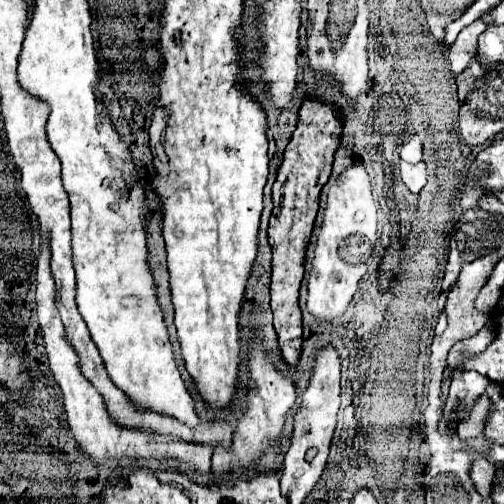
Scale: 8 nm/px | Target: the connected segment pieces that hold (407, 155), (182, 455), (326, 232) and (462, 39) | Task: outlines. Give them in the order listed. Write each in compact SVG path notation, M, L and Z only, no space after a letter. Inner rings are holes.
M412 136L408 144L402 146L402 152L400 152L400 158L410 162L410 164L416 164L420 162L423 156L422 144L420 144L420 138L418 136Z
M46 238L40 242L42 252L38 256L38 266L36 266L36 304L38 304L38 320L40 328L44 332L44 342L46 342L46 356L50 362L50 368L54 372L54 378L58 380L62 392L64 392L64 406L68 412L68 422L74 432L76 442L80 444L80 450L88 454L96 464L108 464L110 468L114 466L126 466L126 462L136 460L136 458L180 458L184 462L192 462L192 468L198 470L210 470L210 456L212 448L206 444L192 444L184 438L178 436L162 436L162 434L152 434L152 432L138 432L138 430L126 430L118 426L114 420L110 420L110 414L106 410L104 398L94 390L92 382L84 378L78 366L78 354L74 354L74 348L70 348L70 342L66 342L64 336L64 326L58 314L58 308L54 306L56 300L56 284L50 272L50 246Z
M362 164L346 168L338 176L338 184L328 190L324 222L314 250L312 272L308 278L308 310L320 320L334 320L346 312L360 278L368 270L368 262L376 244L376 204L370 190L368 172Z
M476 20L474 24L470 24L468 28L464 28L456 42L450 46L450 64L452 64L452 72L458 74L462 72L468 62L472 62L476 58L476 44L478 44L478 36L486 30L486 24L482 20Z

